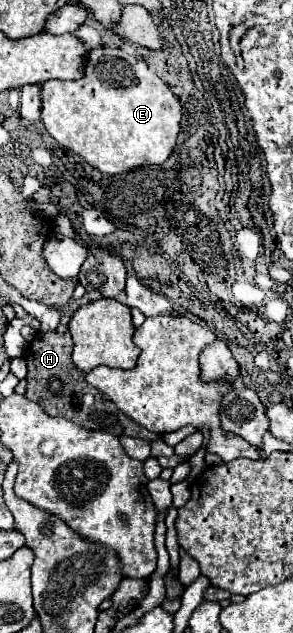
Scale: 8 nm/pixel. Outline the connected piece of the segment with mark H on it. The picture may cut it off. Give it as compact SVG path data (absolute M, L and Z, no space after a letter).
M69 330L65 334L37 332L25 350L25 362L29 370L27 372L29 386L25 396L31 402L37 402L49 416L61 416L73 420L87 430L103 430L113 436L133 436L149 442L157 440L159 438L157 434L135 424L105 394L101 394L95 386L85 382L85 374L79 372L75 364L71 364L71 352L73 352L73 340Z

